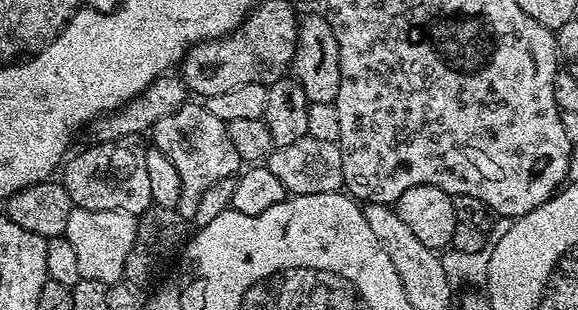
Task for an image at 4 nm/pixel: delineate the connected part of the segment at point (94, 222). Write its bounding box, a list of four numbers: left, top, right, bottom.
[63,208,137,284]

